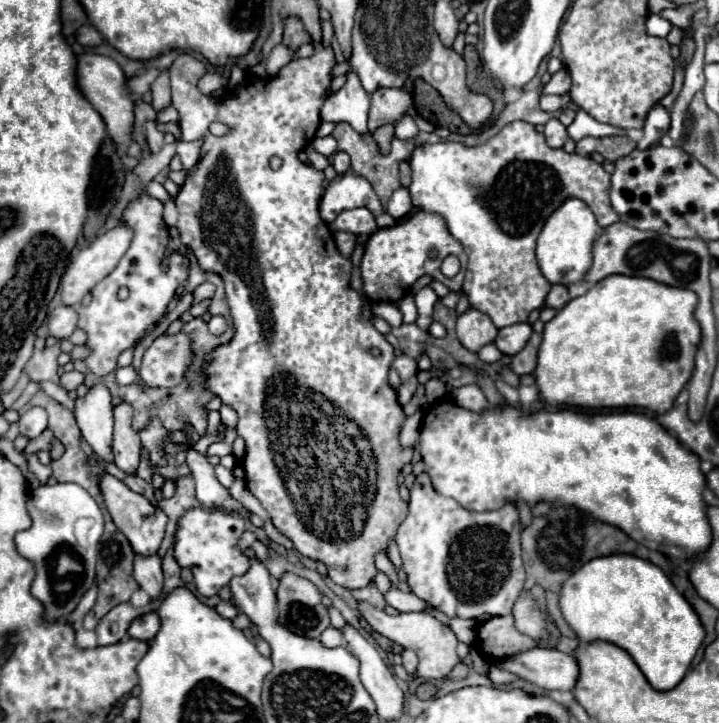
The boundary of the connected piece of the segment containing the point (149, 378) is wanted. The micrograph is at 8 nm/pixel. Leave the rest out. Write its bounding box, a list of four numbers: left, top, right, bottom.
[140,332,194,388]

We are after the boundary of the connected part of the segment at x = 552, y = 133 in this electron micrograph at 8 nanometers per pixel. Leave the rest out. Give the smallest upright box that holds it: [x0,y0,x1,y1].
[544,118,568,148]

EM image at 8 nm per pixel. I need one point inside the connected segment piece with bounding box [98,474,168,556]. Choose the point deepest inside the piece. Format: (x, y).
(143, 524)

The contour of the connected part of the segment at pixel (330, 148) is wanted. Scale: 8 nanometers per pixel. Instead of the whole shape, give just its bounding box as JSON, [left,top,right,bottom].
[312,136,336,156]

